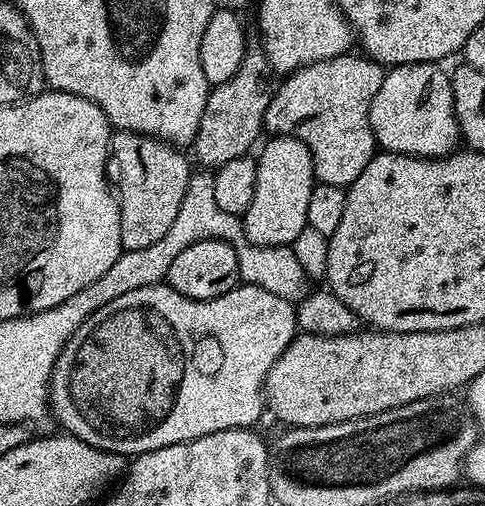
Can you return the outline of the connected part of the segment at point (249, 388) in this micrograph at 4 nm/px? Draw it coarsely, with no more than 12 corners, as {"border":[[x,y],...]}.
{"border":[[141,286],[62,346],[50,414],[127,456],[254,428],[295,303]]}

